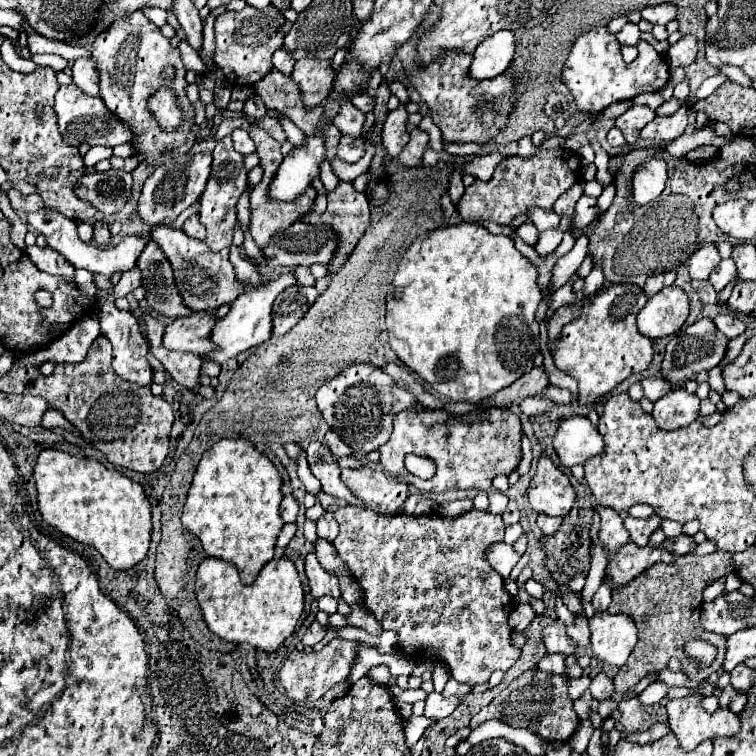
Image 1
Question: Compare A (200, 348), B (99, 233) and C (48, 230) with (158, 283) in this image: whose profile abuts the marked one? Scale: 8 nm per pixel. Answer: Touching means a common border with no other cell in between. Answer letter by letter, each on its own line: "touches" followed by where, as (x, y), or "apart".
A: touches (183, 315)
B: apart
C: touches (142, 252)

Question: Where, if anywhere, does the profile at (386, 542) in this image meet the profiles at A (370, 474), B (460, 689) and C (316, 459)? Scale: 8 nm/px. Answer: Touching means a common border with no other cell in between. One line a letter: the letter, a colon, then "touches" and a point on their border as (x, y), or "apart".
A: touches (381, 513)
B: touches (461, 681)
C: touches (356, 506)

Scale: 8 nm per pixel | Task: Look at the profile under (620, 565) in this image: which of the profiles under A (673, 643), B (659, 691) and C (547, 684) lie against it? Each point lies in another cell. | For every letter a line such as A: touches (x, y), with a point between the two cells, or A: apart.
A: touches (649, 567)
B: apart
C: apart

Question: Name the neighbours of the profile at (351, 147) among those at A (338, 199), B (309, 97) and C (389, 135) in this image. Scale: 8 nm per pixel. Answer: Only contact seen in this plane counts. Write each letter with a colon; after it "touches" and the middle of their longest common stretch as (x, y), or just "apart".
A: apart
B: apart
C: apart

